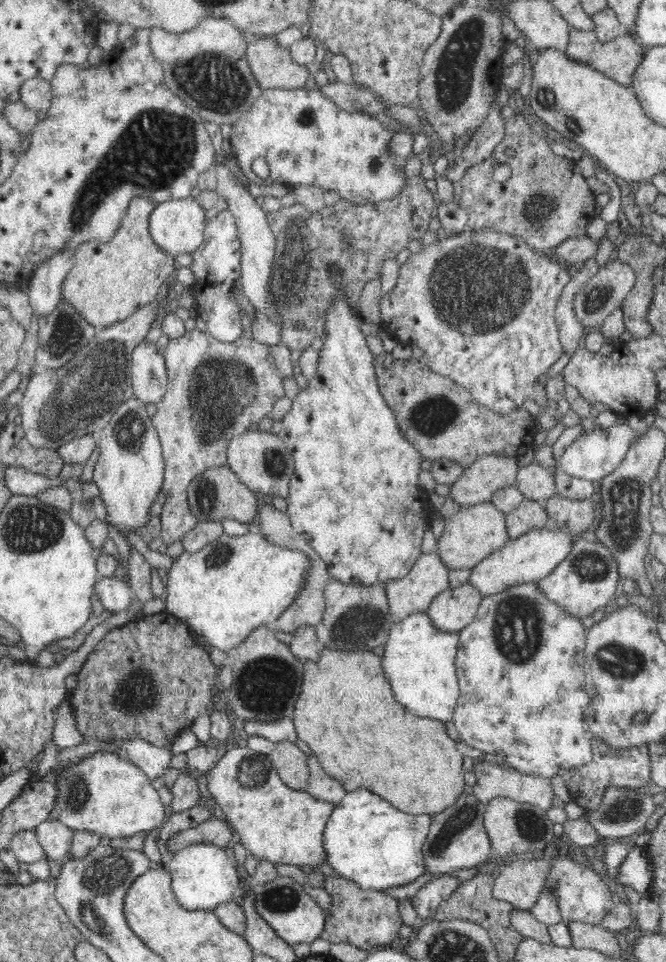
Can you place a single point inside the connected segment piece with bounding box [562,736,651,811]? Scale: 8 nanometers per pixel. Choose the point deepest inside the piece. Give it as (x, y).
(630, 769)

